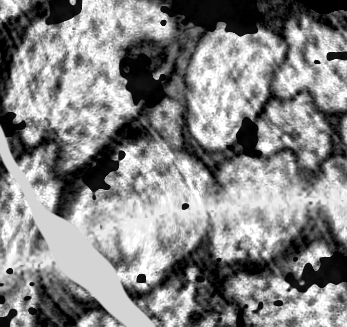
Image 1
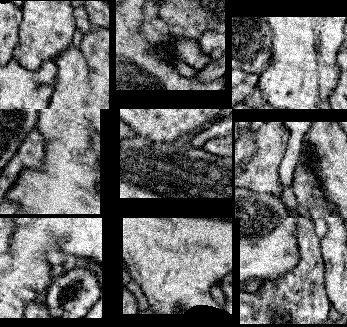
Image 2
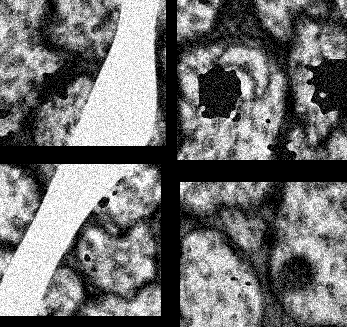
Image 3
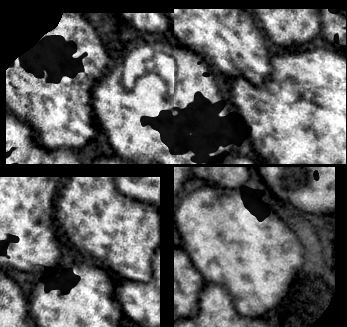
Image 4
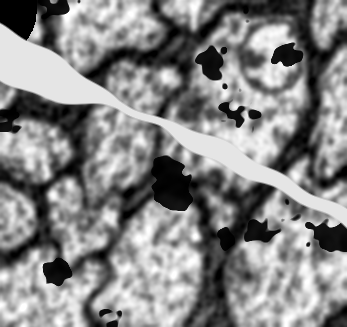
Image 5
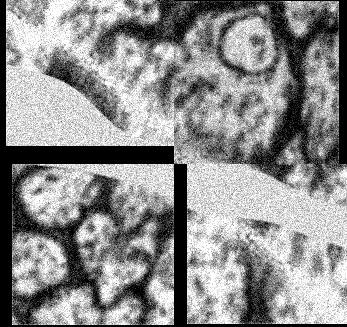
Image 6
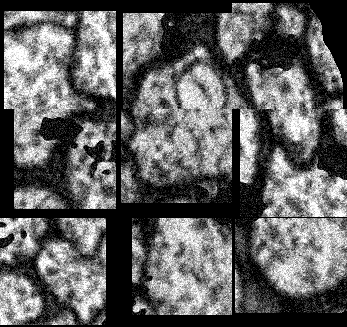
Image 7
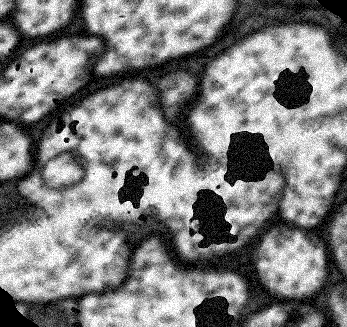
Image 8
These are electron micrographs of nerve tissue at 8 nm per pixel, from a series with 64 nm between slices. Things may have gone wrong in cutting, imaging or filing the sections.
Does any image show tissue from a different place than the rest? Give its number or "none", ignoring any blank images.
2

